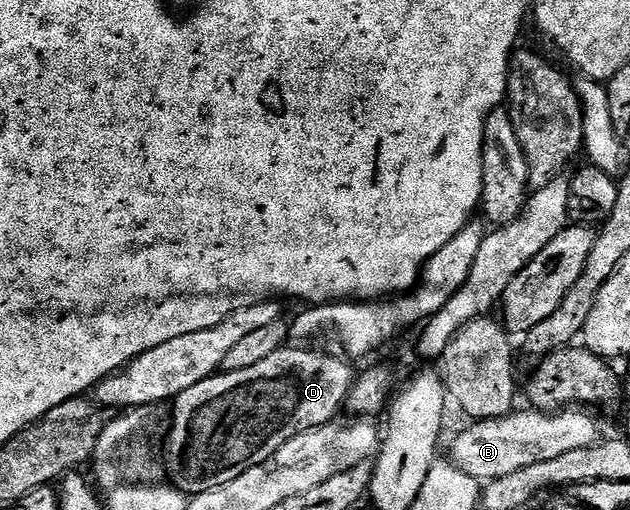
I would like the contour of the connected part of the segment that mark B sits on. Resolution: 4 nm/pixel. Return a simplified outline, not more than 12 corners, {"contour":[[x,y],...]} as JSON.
{"contour":[[588,410],[470,422],[453,466],[488,481],[602,438]]}

